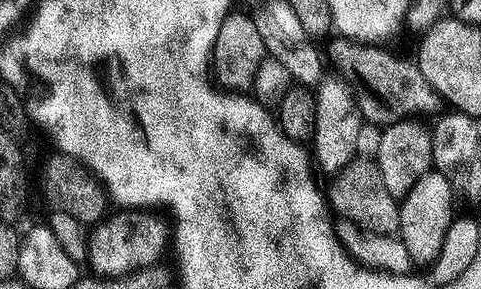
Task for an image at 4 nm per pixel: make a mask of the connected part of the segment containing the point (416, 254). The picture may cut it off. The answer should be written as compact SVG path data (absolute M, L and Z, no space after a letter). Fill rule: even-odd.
M437 169L426 171L409 189L409 193L403 196L399 203L399 229L397 238L403 242L409 253L412 264L431 265L441 253L448 235L453 231L453 219L451 223L451 210L455 207L456 192L446 174Z

